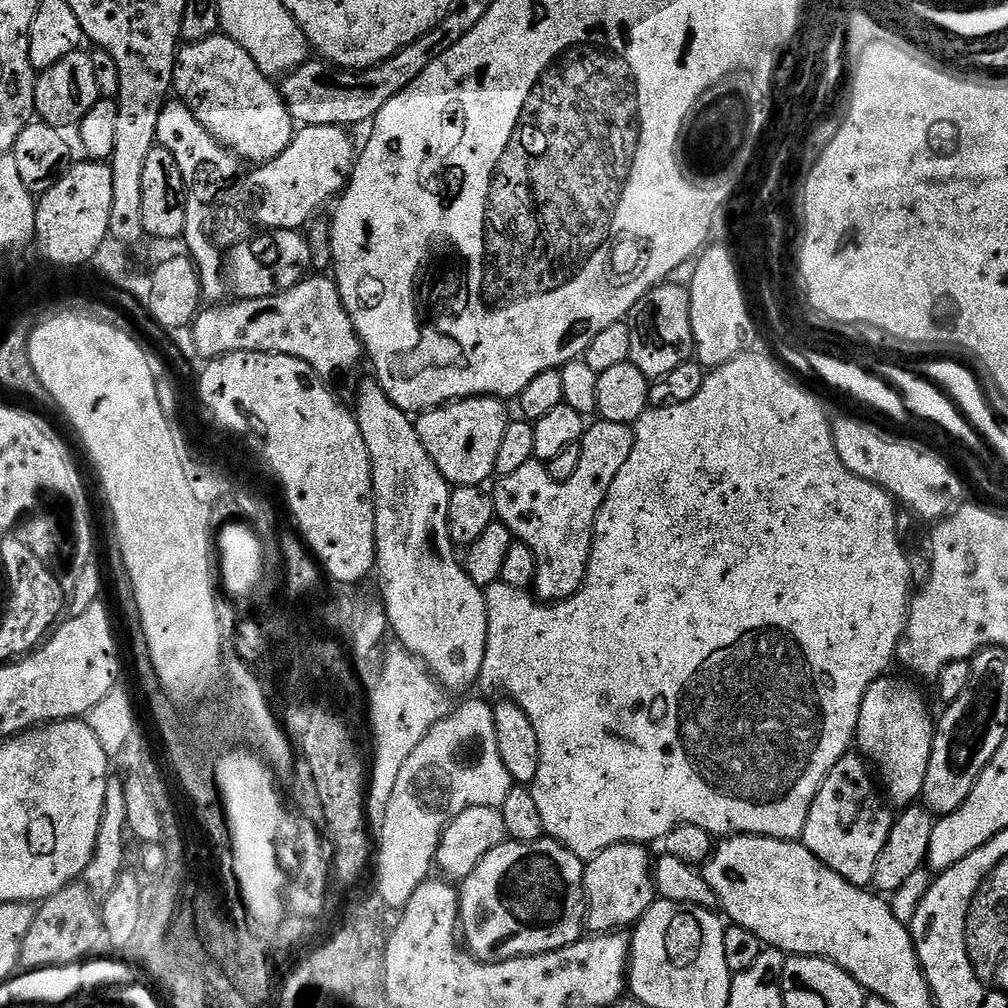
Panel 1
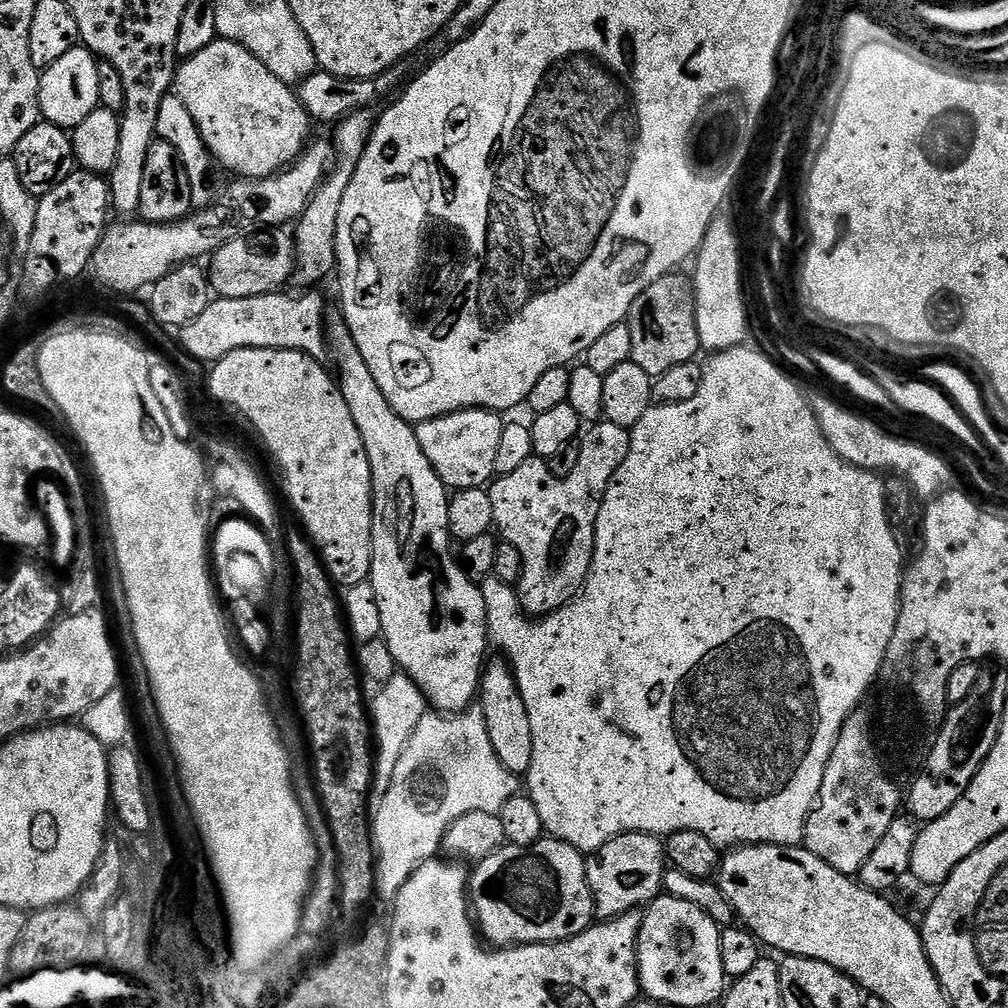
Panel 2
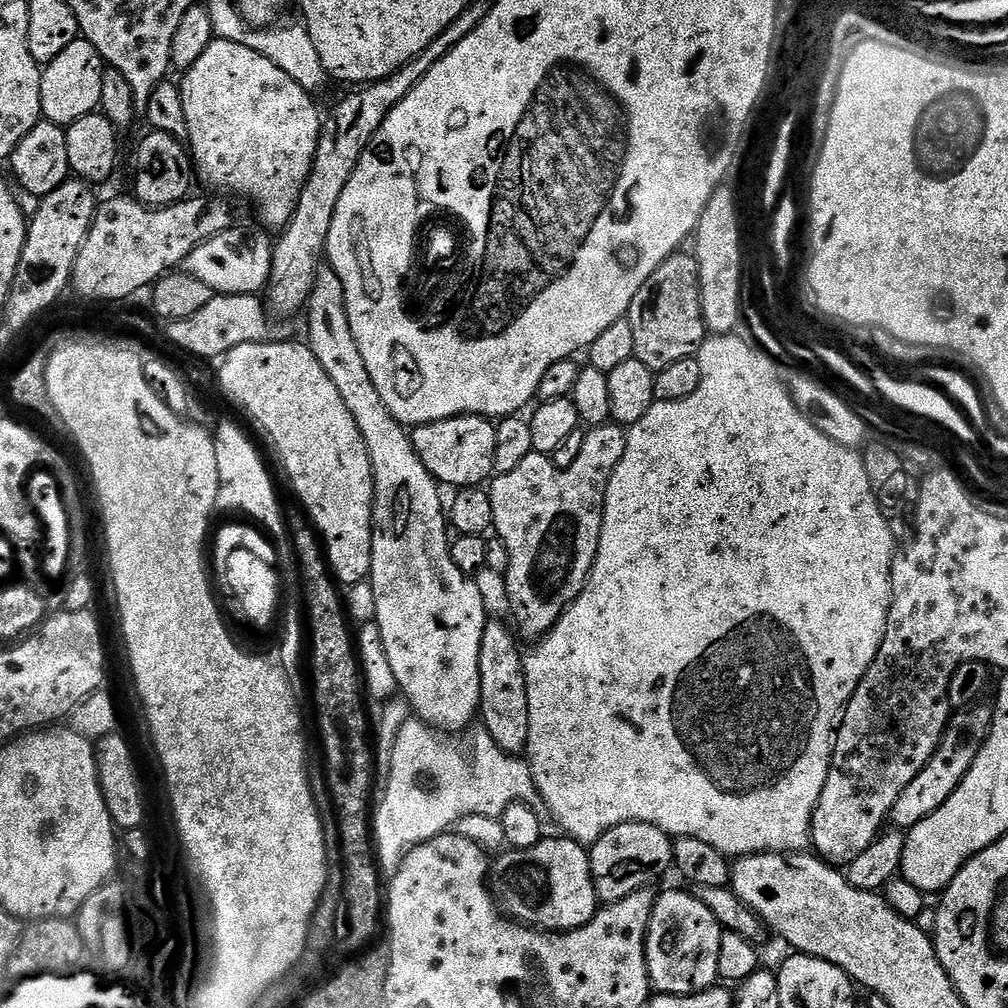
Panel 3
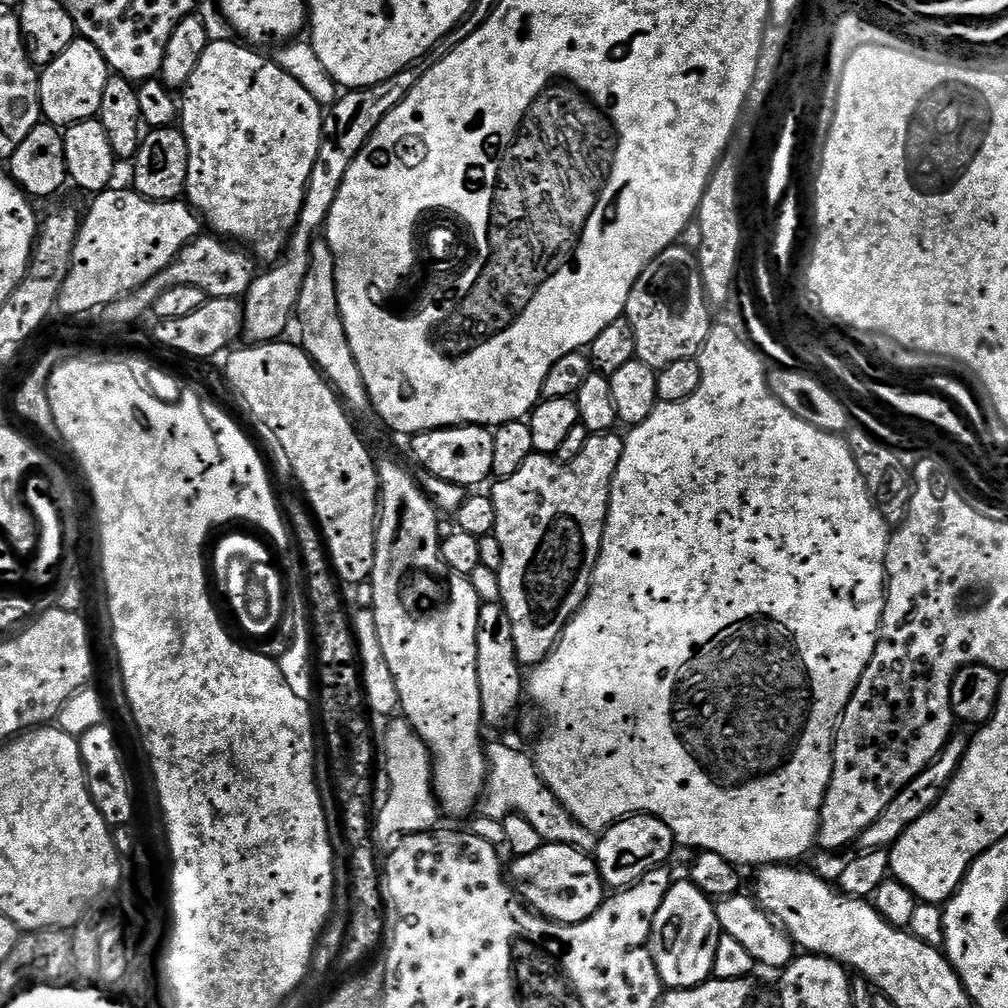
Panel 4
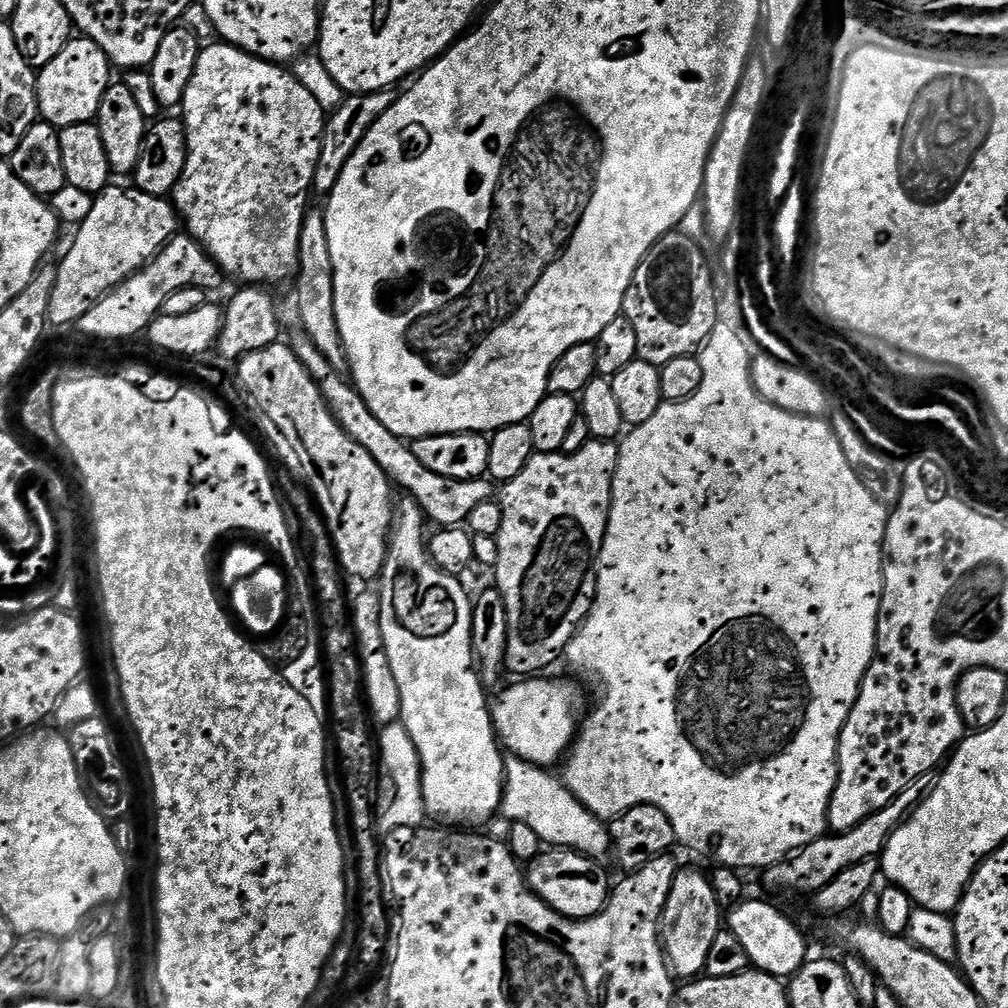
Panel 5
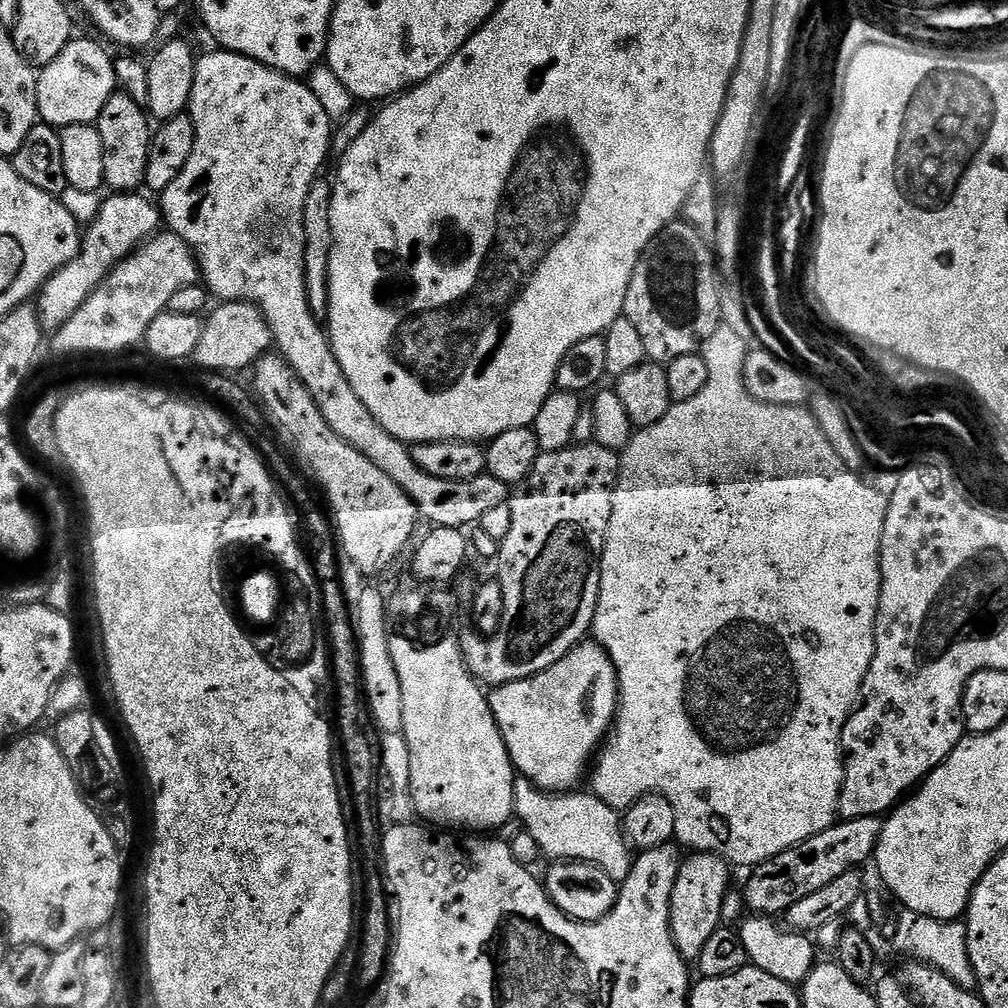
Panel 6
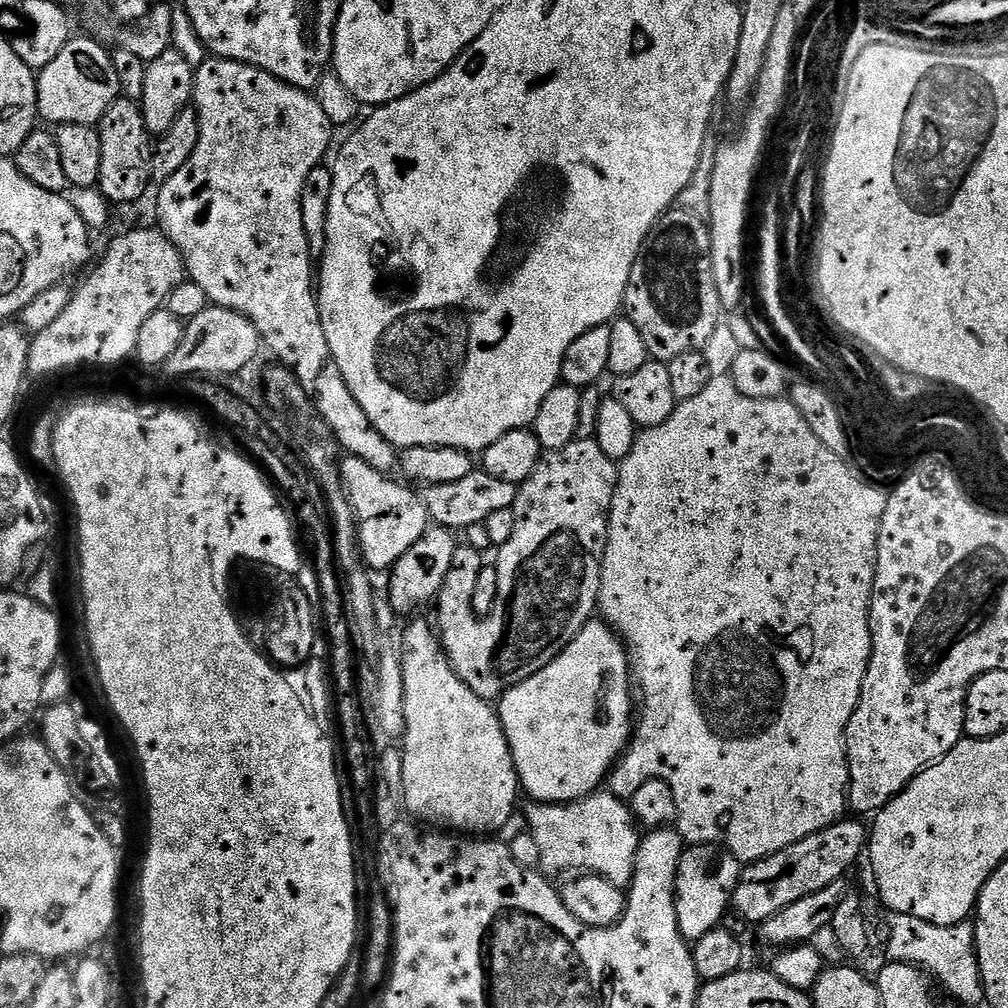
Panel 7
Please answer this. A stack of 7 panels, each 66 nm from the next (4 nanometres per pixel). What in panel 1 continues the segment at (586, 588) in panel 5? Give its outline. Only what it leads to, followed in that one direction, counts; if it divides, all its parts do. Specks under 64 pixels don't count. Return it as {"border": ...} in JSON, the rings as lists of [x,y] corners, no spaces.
{"border":[[[601,419],[592,423],[585,427],[584,437],[579,442],[582,458],[578,458],[578,470],[574,470],[574,475],[566,478],[566,482],[550,478],[545,461],[534,458],[514,470],[514,474],[499,477],[495,481],[496,492],[491,493],[492,503],[496,506],[496,520],[506,525],[519,543],[530,546],[534,550],[534,558],[538,558],[534,596],[540,602],[565,600],[582,586],[592,553],[592,527],[596,525],[598,510],[602,502],[606,502],[606,494],[610,494],[614,478],[618,478],[618,470],[622,470],[626,458],[630,458],[630,450],[634,450],[636,434],[633,425]]]}

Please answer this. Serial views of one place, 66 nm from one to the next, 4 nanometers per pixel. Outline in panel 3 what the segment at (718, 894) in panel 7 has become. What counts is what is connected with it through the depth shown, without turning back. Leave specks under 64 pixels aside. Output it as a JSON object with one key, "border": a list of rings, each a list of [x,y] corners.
{"border":[[[660,892],[652,907],[652,917],[648,923],[648,934],[644,937],[644,953],[648,959],[648,977],[657,993],[665,992],[675,996],[689,996],[713,987],[718,980],[718,942],[722,929],[718,918],[700,899],[689,892]]]}

